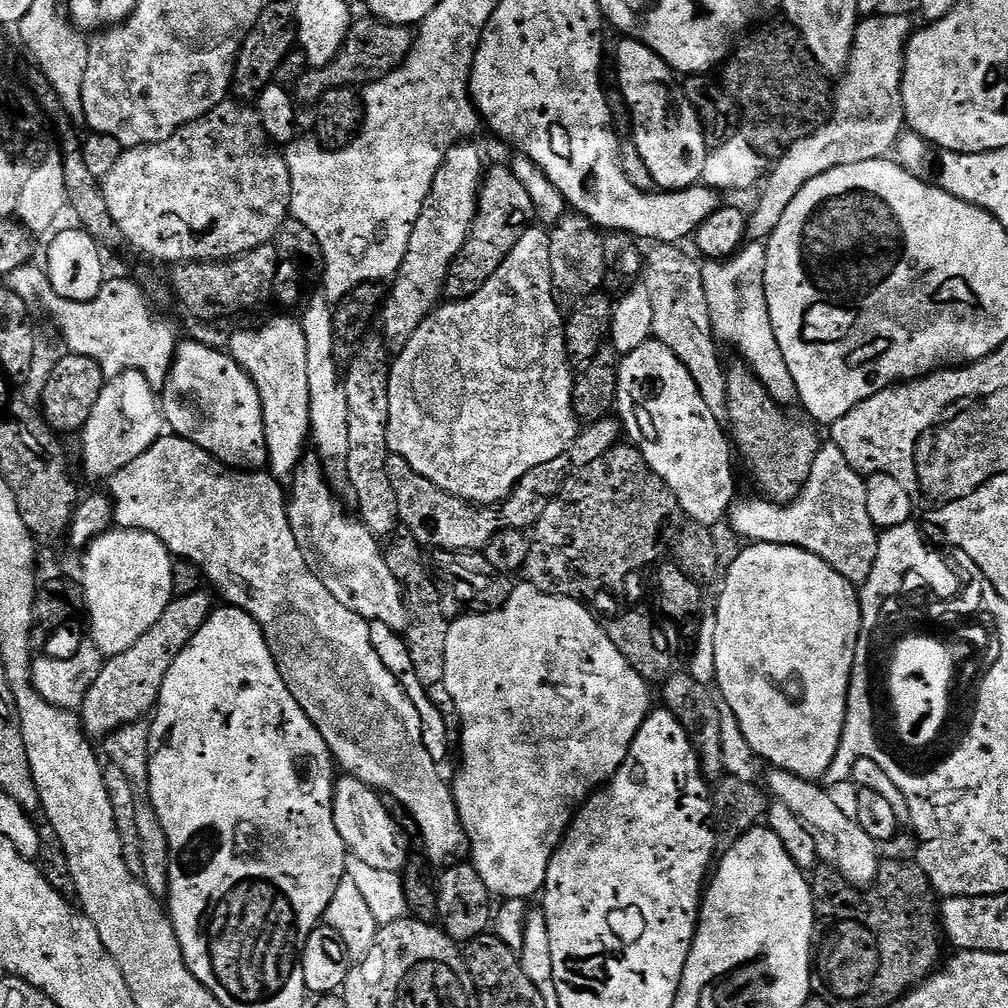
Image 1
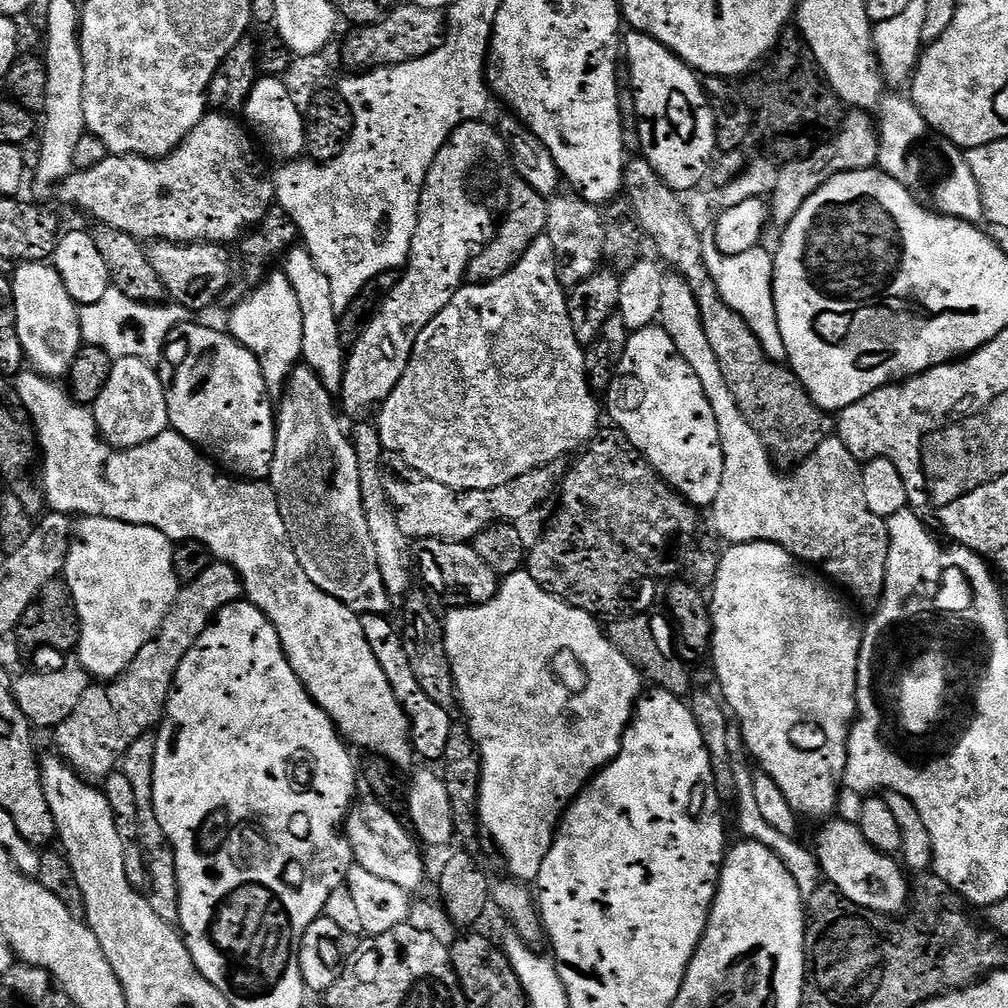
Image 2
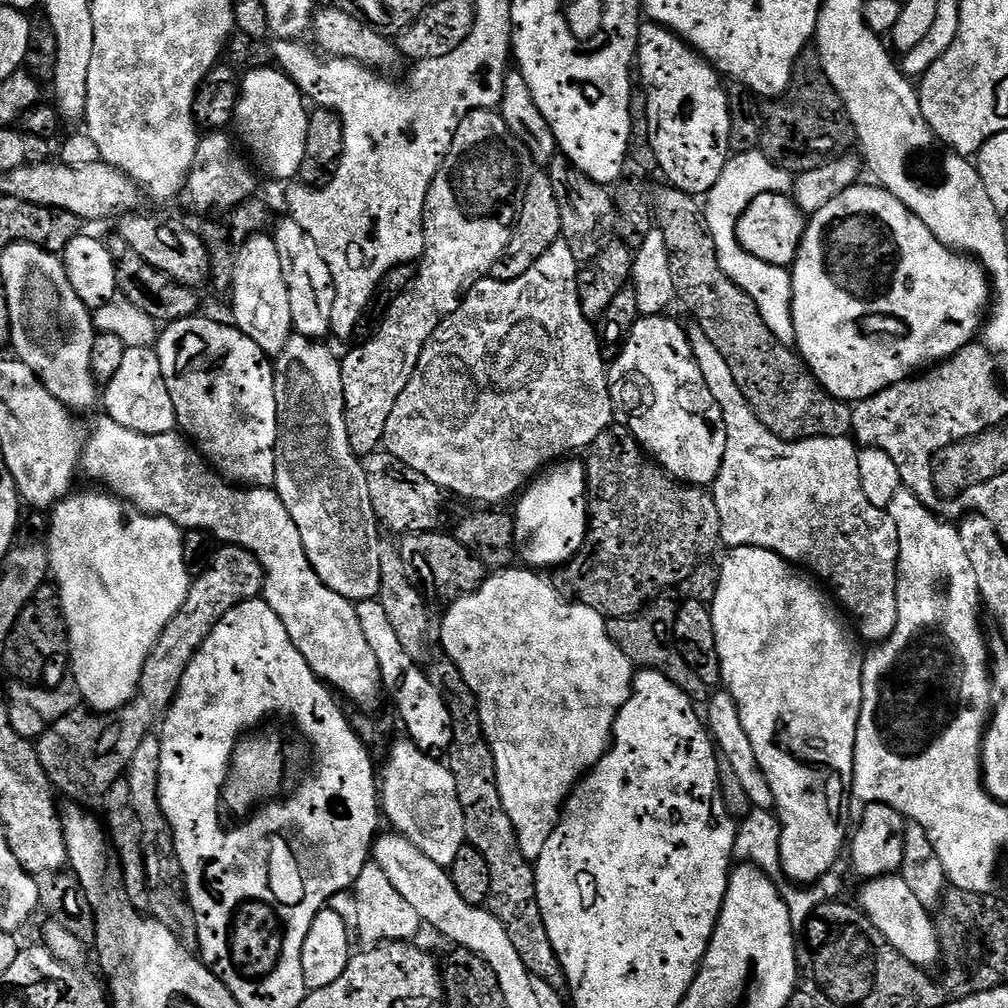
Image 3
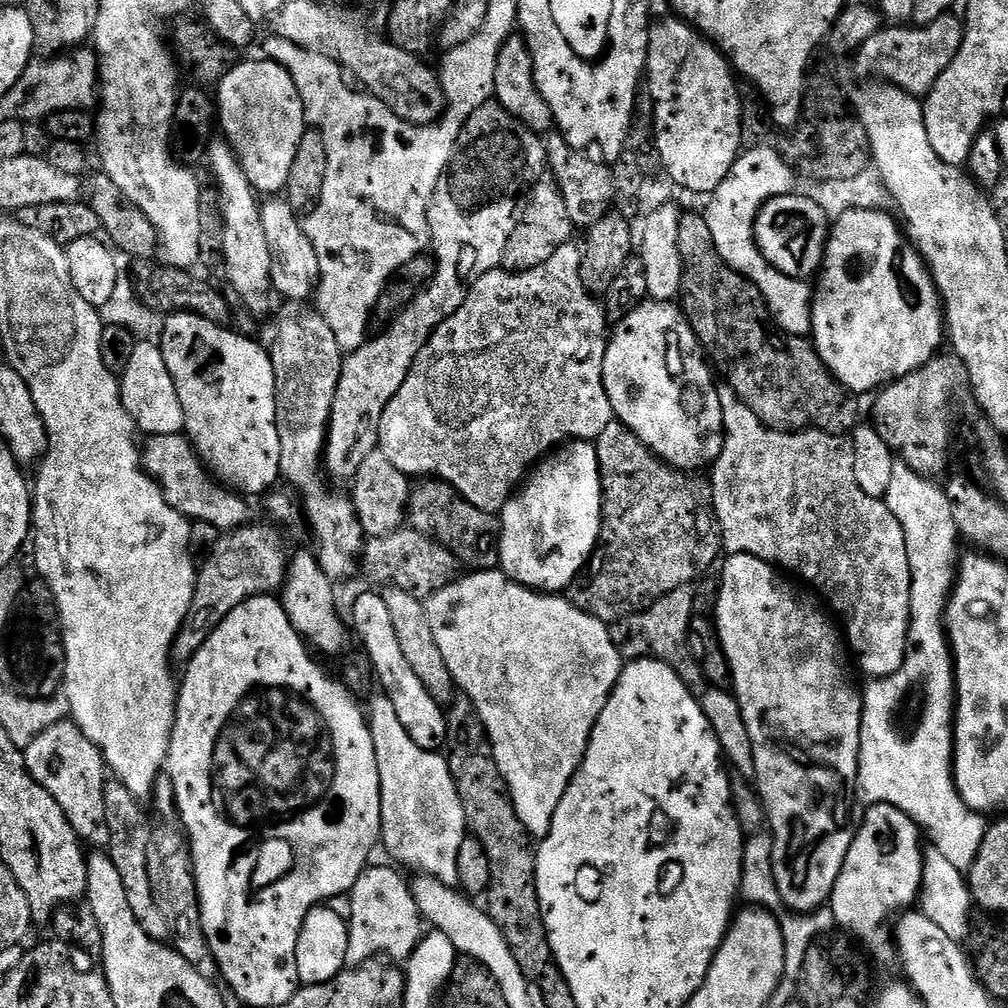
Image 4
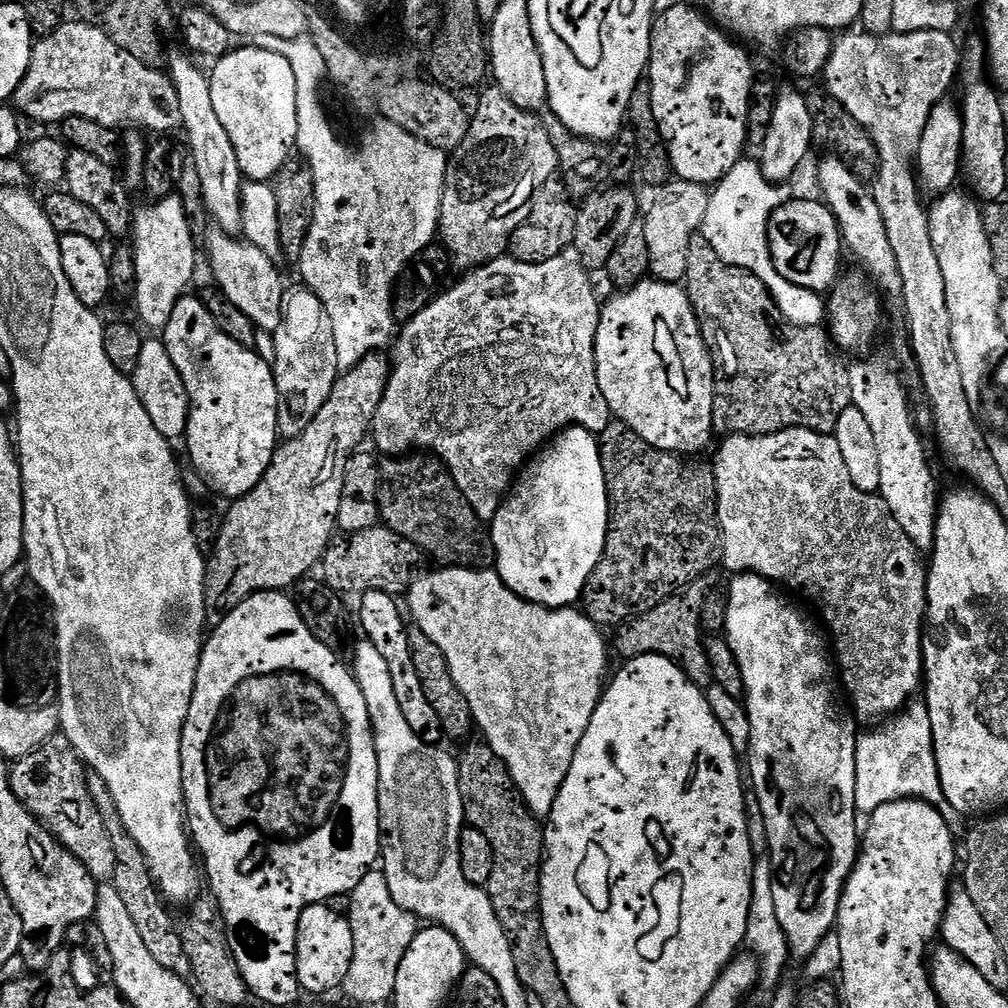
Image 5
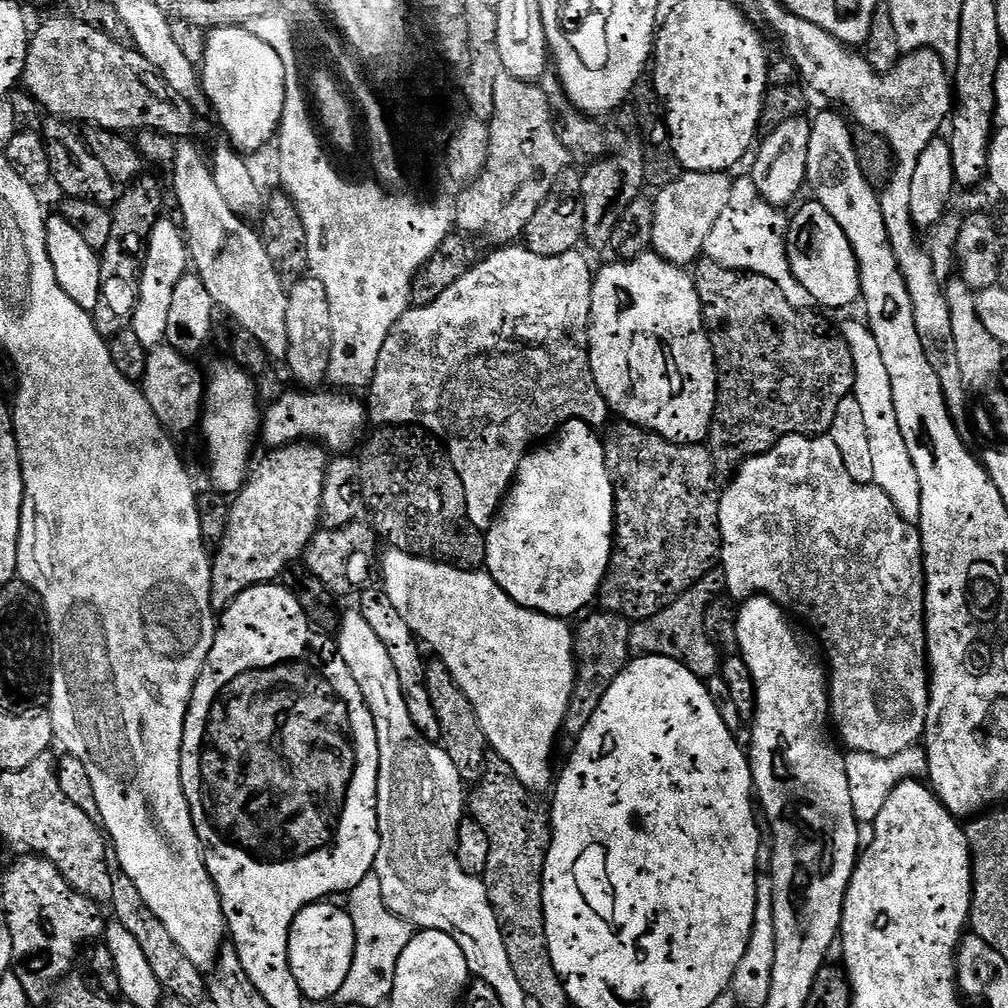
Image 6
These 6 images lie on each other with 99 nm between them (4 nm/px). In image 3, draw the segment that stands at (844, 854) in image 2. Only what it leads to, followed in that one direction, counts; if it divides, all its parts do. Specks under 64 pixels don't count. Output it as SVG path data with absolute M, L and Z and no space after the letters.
M900 874L881 876L867 881L864 887L868 888L864 888L860 892L859 907L864 915L870 918L870 922L874 922L874 926L878 926L878 930L886 940L911 964L917 964L919 968L928 970L931 969L931 964L939 965L942 960L942 953L940 951L940 934L937 921L934 919L933 913L924 909L922 904L918 902L917 895L910 890L902 876Z

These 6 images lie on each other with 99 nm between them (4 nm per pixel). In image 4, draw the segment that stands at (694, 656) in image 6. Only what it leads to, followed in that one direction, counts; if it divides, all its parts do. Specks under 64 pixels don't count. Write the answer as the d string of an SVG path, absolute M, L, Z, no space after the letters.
M692 586L667 592L664 597L658 602L654 602L646 610L622 618L617 624L611 625L610 631L614 646L625 661L656 659L658 662L670 666L674 670L674 674L678 674L678 678L682 678L682 682L690 690L692 696L701 698L707 694L709 685L705 681L694 654L690 654L690 642L688 641L688 631L694 615L692 607L695 593L696 589Z

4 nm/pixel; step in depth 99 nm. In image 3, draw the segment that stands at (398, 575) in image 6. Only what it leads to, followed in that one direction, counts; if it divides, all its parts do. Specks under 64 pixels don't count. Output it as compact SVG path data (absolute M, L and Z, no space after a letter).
M513 566L511 568L497 571L495 574L489 576L492 577L490 577L489 580L477 590L477 592L472 592L469 594L469 596L468 593L462 594L454 601L453 604L447 605L445 612L448 613L445 614L444 621L442 621L441 624L439 621L438 632L440 628L440 640L442 643L444 643L443 655L447 657L447 659L454 662L456 671L462 674L462 678L466 678L466 686L470 686L470 690L474 690L476 701L480 707L480 717L482 718L482 726L484 727L484 737L488 739L488 744L492 748L492 753L494 754L494 762L496 763L496 777L498 778L498 794L502 794L502 806L506 806L506 814L510 814L510 822L514 822L514 830L518 834L518 846L522 850L522 854L530 862L534 862L542 854L542 850L546 850L546 842L550 842L550 834L554 834L554 830L560 821L560 813L568 797L571 796L573 788L576 787L581 778L587 776L588 773L592 771L593 766L595 766L595 764L600 761L602 757L604 757L605 752L608 751L612 743L612 727L618 718L620 708L632 696L634 665L625 658L625 656L622 654L622 650L610 638L605 617L598 615L593 608L587 608L581 604L573 604L565 600L564 597L560 595L560 591L556 588L555 583L553 583L551 579L543 580L543 578L540 577L543 575L541 575L539 571L529 570L524 566Z

